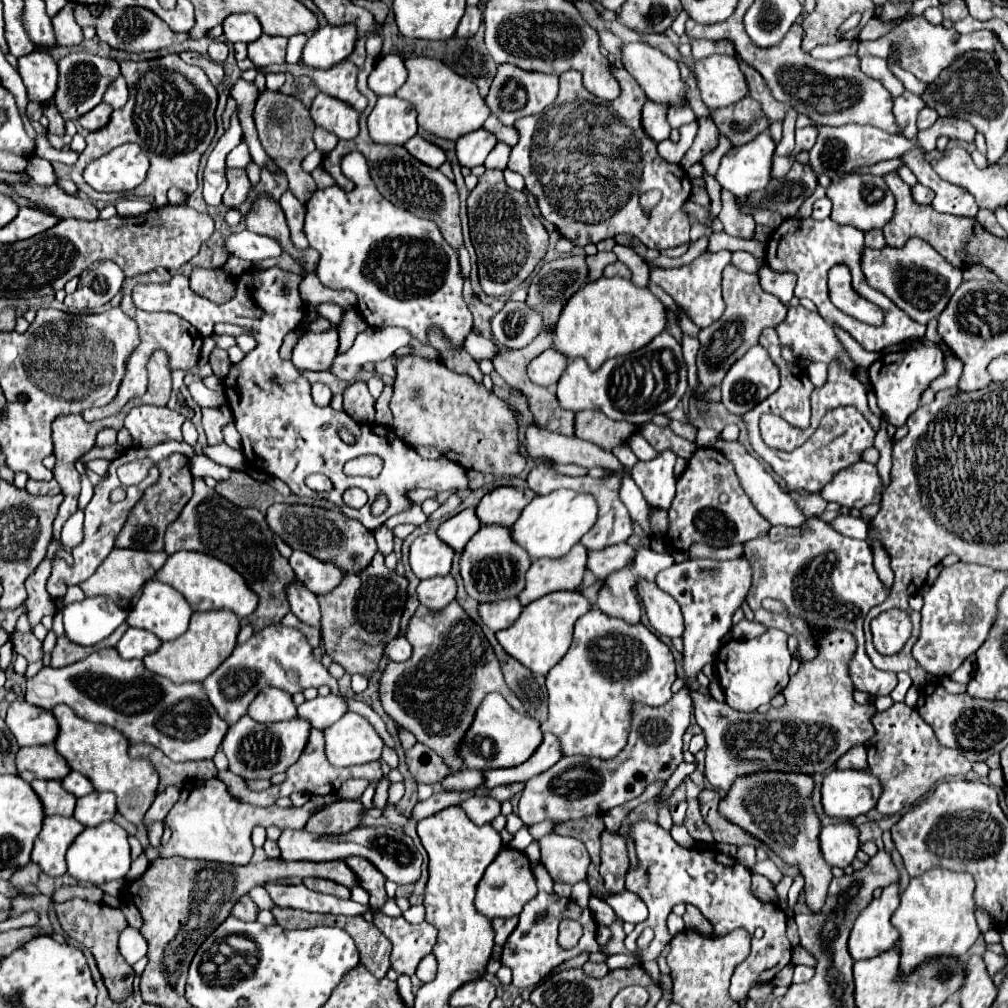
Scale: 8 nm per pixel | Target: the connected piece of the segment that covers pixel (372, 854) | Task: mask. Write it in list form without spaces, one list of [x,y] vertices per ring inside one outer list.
[[[363,826],[363,828],[353,828],[353,832],[345,836],[315,836],[305,830],[283,830],[279,838],[279,850],[281,858],[289,862],[299,862],[299,860],[311,860],[311,862],[321,862],[321,860],[345,860],[349,856],[363,856],[369,862],[373,862],[381,874],[403,886],[403,884],[415,884],[421,878],[421,854],[415,848],[413,840],[401,830],[401,828],[391,828],[391,826]]]

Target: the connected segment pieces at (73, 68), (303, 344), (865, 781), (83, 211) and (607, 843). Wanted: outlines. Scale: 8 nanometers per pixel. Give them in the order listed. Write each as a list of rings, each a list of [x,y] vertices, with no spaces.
[[[77,52],[77,54],[69,54],[69,56],[61,58],[59,84],[57,84],[57,92],[53,96],[61,116],[65,120],[73,120],[73,118],[87,114],[89,110],[93,110],[103,100],[105,90],[113,84],[113,80],[117,76],[119,76],[119,64],[113,58],[101,58],[101,56],[93,56],[93,54],[85,54],[85,52]]]
[[[329,328],[321,334],[305,332],[293,348],[291,362],[297,370],[329,370],[337,356],[337,330]]]
[[[833,770],[823,778],[821,804],[827,816],[853,820],[875,808],[881,784],[871,772]]]
[[[17,184],[15,192],[17,192],[17,196],[23,196],[29,202],[35,202],[37,204],[35,208],[39,208],[41,212],[53,214],[59,220],[65,220],[65,218],[97,220],[99,218],[99,210],[95,204],[67,194],[57,184],[53,184],[49,188],[41,188],[37,184],[31,184],[31,186]]]
[[[603,832],[601,836],[601,878],[605,882],[605,890],[611,894],[619,894],[625,890],[625,872],[629,868],[625,838],[619,834]]]

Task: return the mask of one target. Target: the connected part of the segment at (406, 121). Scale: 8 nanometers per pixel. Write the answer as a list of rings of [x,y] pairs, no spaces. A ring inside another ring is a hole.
[[[397,96],[379,98],[373,112],[367,118],[369,136],[377,144],[403,146],[417,134],[417,114],[411,104],[405,104]]]

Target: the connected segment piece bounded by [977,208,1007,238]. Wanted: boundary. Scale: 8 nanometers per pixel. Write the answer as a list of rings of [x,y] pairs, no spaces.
[[[987,208],[979,210],[979,214],[977,214],[977,220],[979,220],[979,224],[981,224],[983,228],[987,228],[989,232],[995,232],[996,236],[1007,238],[1007,233],[999,225],[999,222],[997,222],[997,218],[995,218],[995,214],[993,214],[991,210],[987,210]]]

